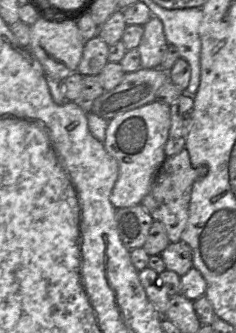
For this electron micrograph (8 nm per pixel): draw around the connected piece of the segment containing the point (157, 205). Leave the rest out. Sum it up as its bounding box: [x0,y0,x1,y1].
[140,148,198,243]

